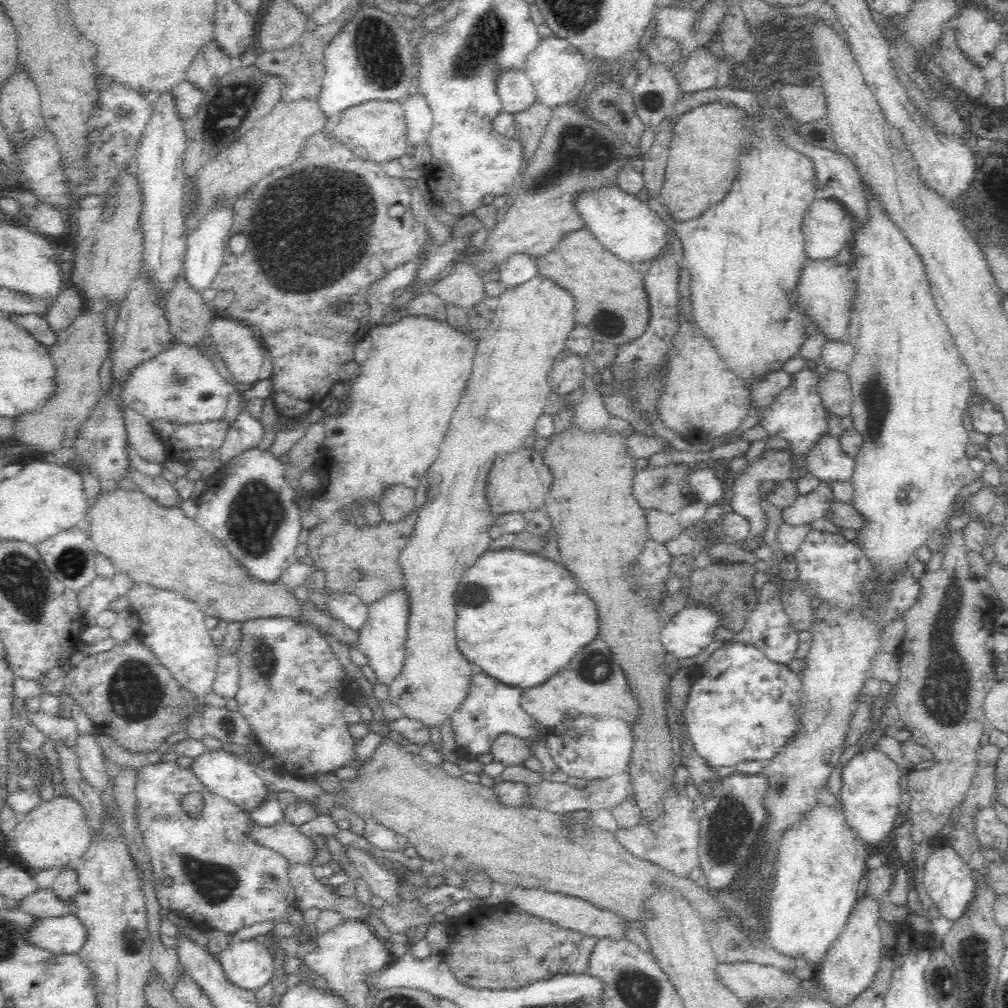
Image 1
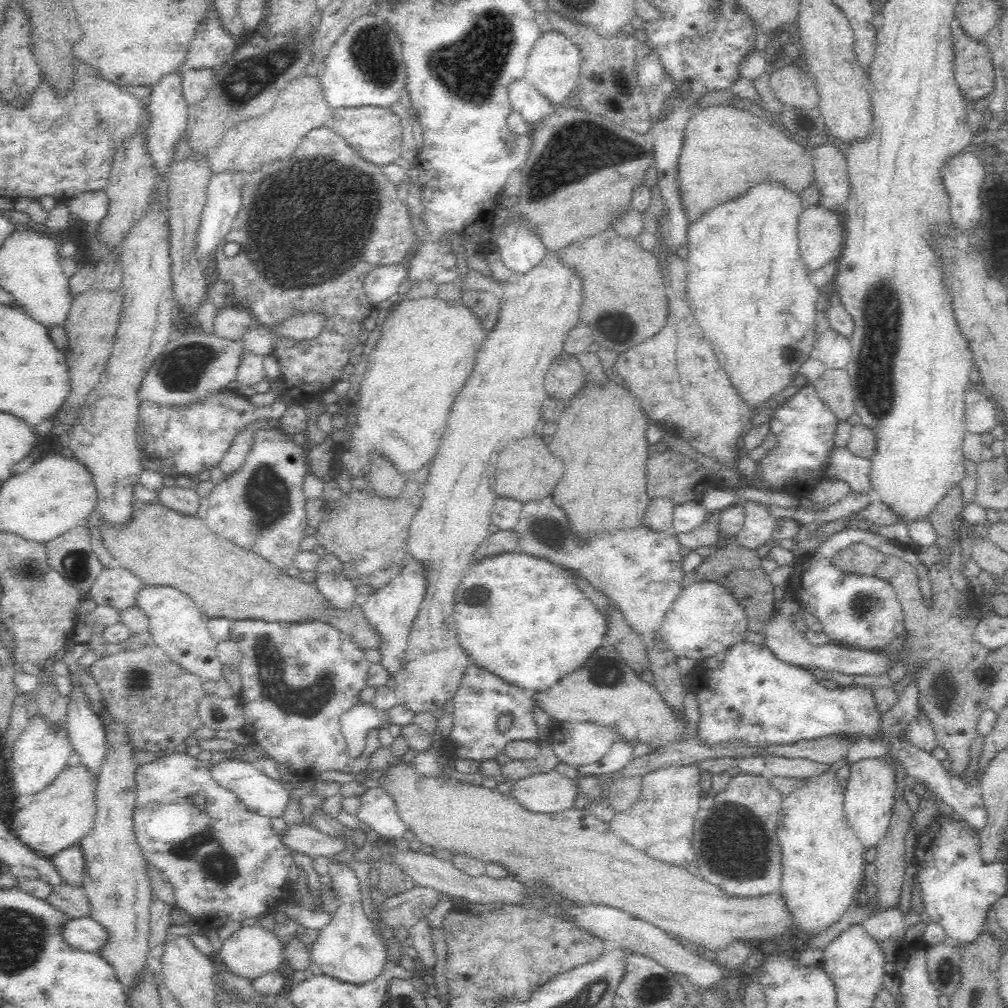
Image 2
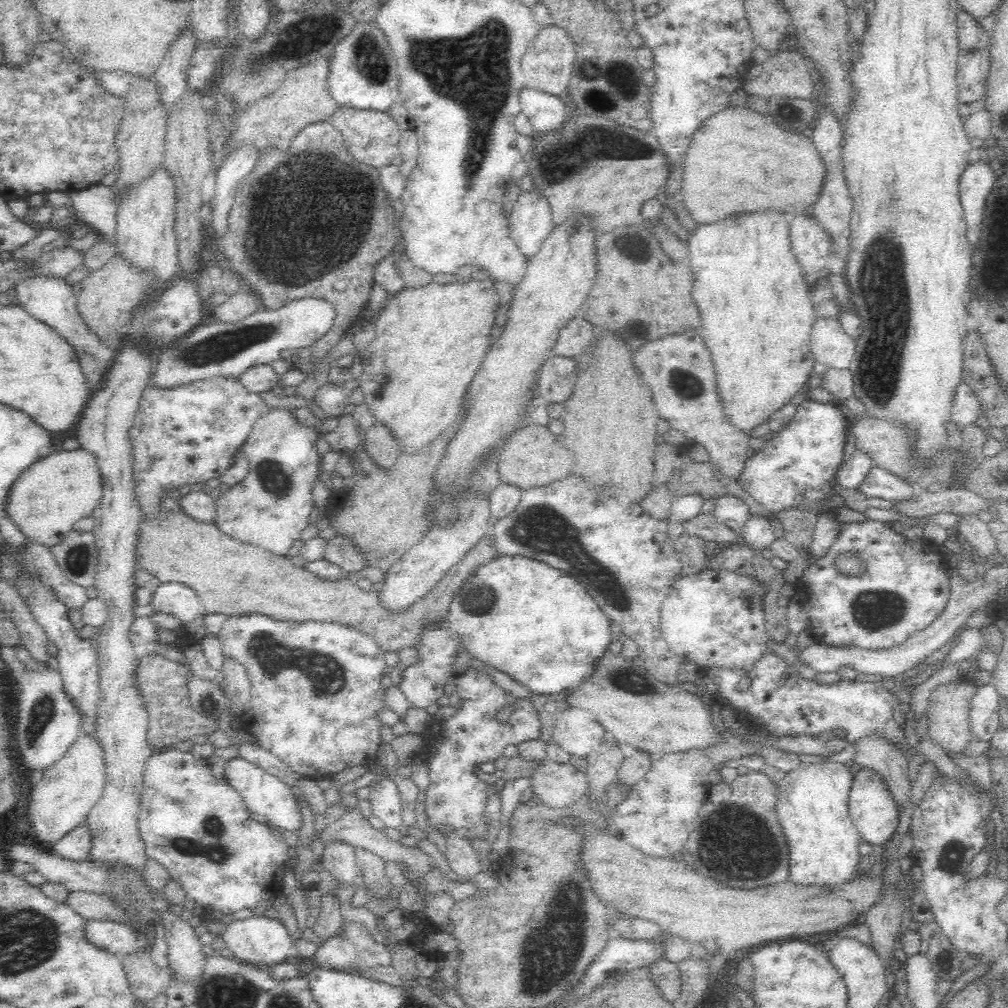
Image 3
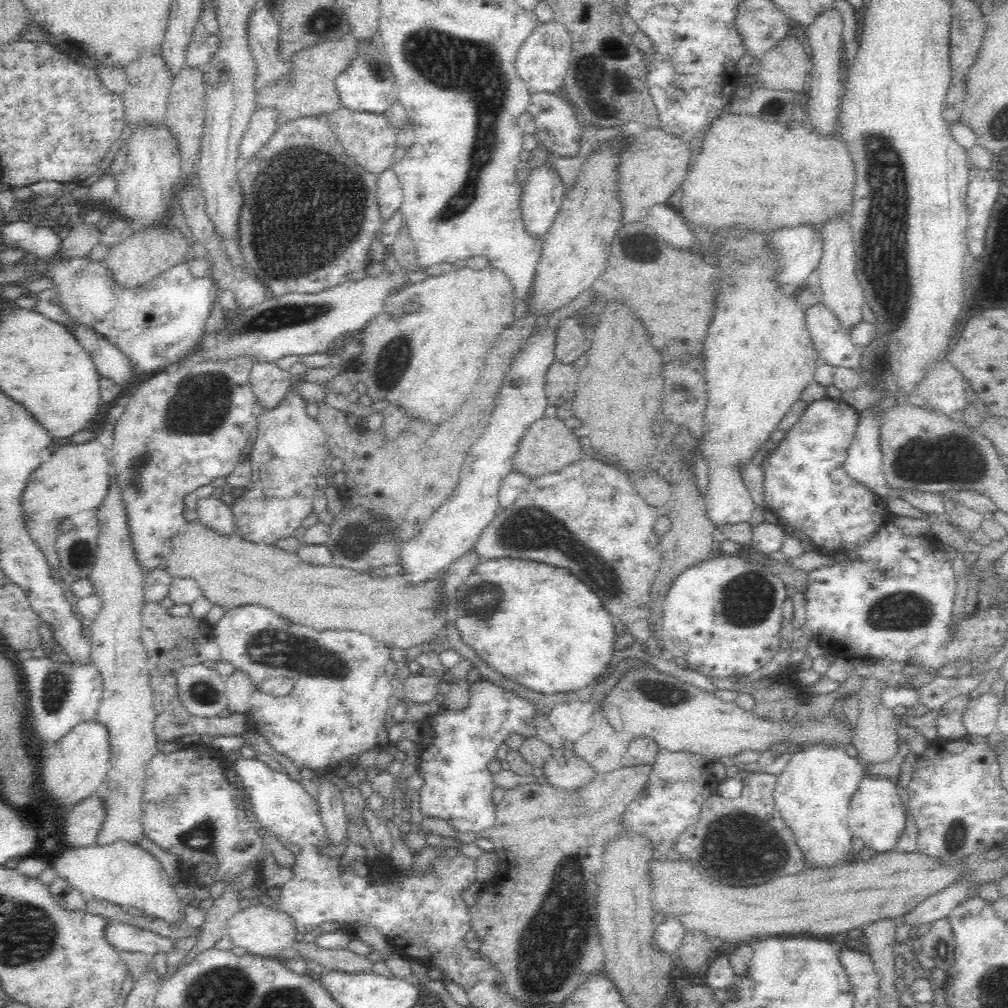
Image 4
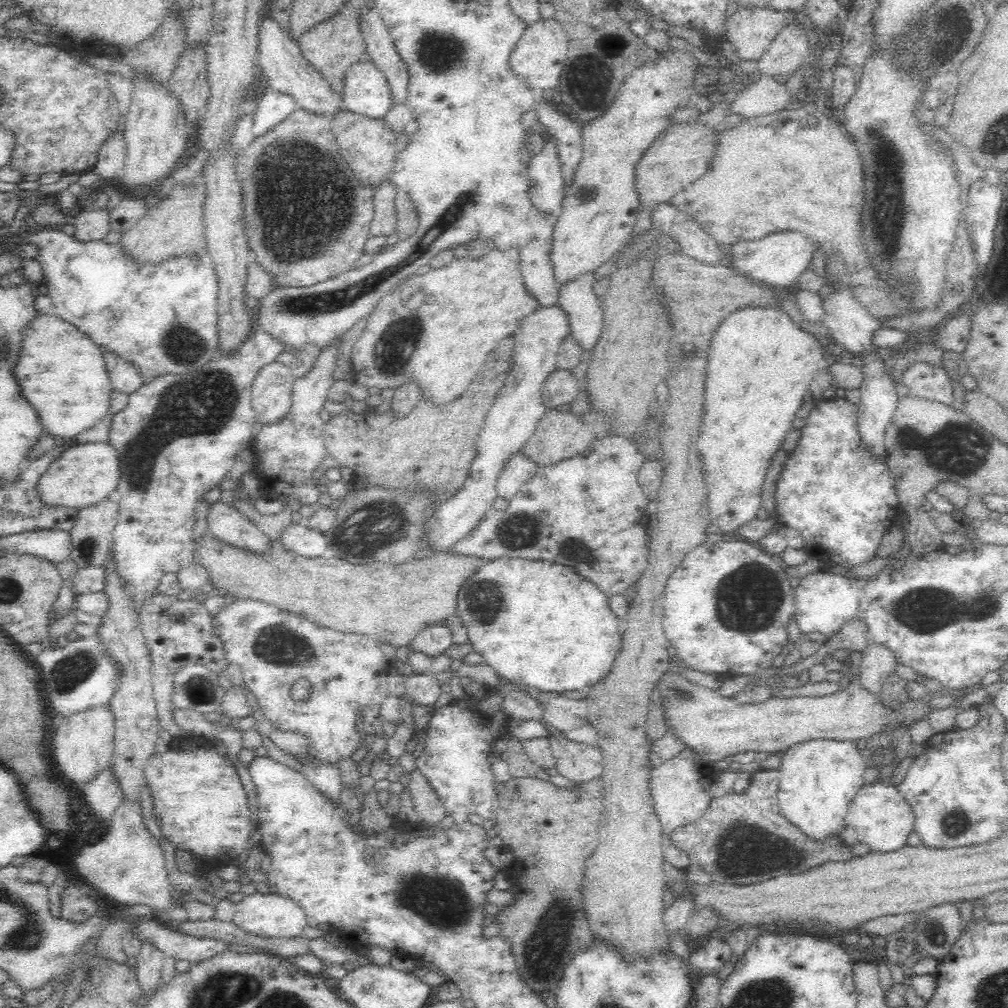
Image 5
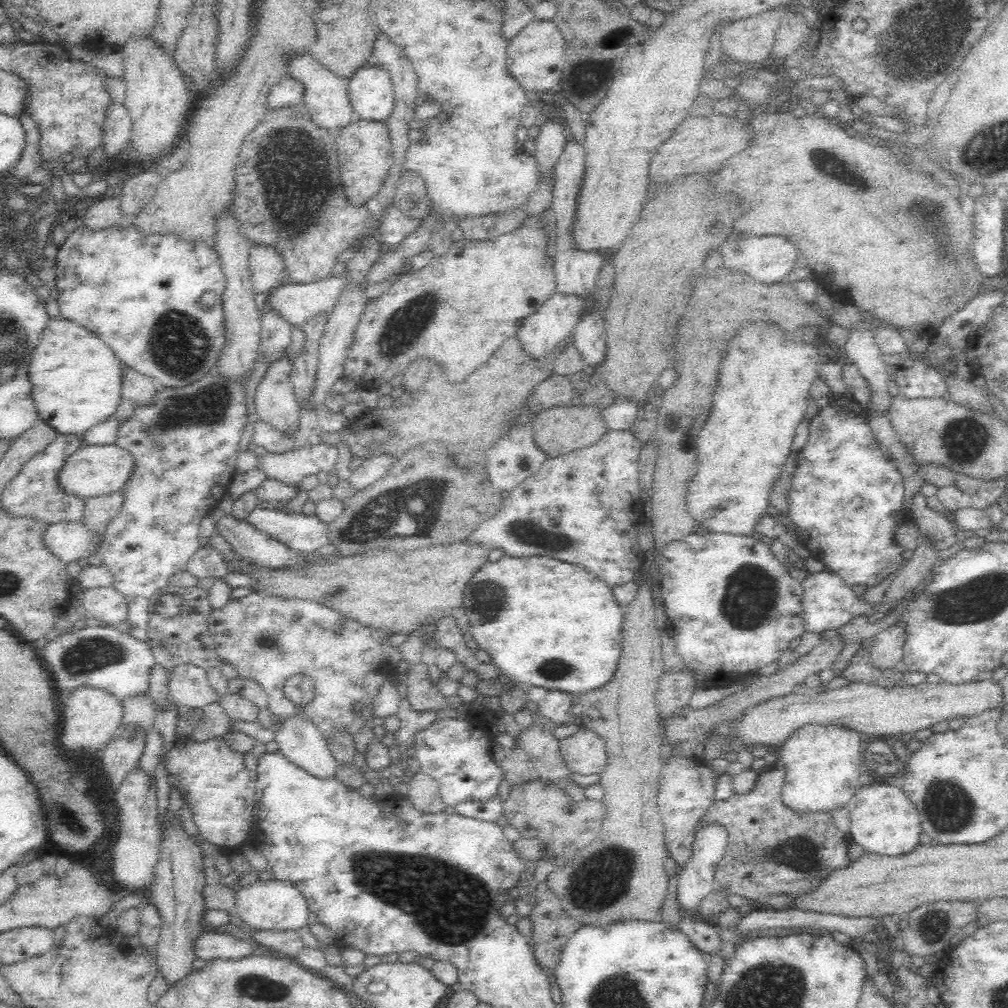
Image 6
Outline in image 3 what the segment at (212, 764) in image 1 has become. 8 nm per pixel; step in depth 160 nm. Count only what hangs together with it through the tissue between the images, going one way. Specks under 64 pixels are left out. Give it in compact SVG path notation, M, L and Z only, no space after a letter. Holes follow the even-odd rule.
M241 756L234 757L225 764L225 777L228 784L241 795L248 810L264 819L272 830L284 828L288 832L297 831L298 834L304 818L300 813L298 798L292 794L291 786Z

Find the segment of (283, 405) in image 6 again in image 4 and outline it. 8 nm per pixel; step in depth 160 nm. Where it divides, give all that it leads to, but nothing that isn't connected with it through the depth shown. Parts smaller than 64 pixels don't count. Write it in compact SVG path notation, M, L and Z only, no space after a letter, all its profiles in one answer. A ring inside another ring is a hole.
M275 361L258 362L250 373L251 390L262 412L273 411L287 395L298 377L283 370Z

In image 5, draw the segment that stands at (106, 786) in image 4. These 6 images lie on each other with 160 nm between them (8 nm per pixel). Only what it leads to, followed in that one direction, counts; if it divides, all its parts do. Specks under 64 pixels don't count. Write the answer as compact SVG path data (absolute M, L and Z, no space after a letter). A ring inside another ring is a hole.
M111 560L106 567L108 576L105 591L110 597L112 611L102 617L102 625L98 629L102 637L106 638L106 644L110 644L114 654L117 654L118 661L122 661L122 665L126 666L126 678L122 680L121 691L110 703L110 709L114 710L117 717L114 752L110 762L122 779L120 785L125 796L130 797L132 793L140 793L145 782L145 764L152 755L157 739L159 715L153 692L151 658L148 657L148 647L139 628L140 624L134 619L134 611L130 610L130 601L122 594L122 583L111 568Z

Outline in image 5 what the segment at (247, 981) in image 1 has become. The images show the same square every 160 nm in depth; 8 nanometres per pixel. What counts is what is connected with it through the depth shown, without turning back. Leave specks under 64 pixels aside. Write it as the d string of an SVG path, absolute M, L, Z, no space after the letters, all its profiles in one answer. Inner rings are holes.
M270 891L268 894L254 892L244 895L242 900L236 903L233 921L244 930L270 937L300 936L304 926L309 924L306 911L294 900L292 896L286 896L282 892Z

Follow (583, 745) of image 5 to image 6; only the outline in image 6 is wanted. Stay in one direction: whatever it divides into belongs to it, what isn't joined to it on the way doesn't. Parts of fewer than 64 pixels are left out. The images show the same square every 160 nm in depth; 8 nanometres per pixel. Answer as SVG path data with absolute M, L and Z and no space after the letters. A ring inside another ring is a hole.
M578 715L572 722L574 732L570 736L559 739L559 747L561 753L564 755L567 765L578 772L578 774L589 775L596 774L596 772L604 772L606 764L608 764L608 752L606 751L606 740L600 737L592 728L586 728L580 721Z

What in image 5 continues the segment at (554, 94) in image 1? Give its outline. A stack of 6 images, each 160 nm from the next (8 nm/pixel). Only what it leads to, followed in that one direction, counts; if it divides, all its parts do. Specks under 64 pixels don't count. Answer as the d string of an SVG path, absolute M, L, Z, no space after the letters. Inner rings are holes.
M540 18L524 29L510 52L508 64L514 74L520 80L524 80L531 90L554 88L567 63L567 46L568 40L563 26L555 18L548 20Z

